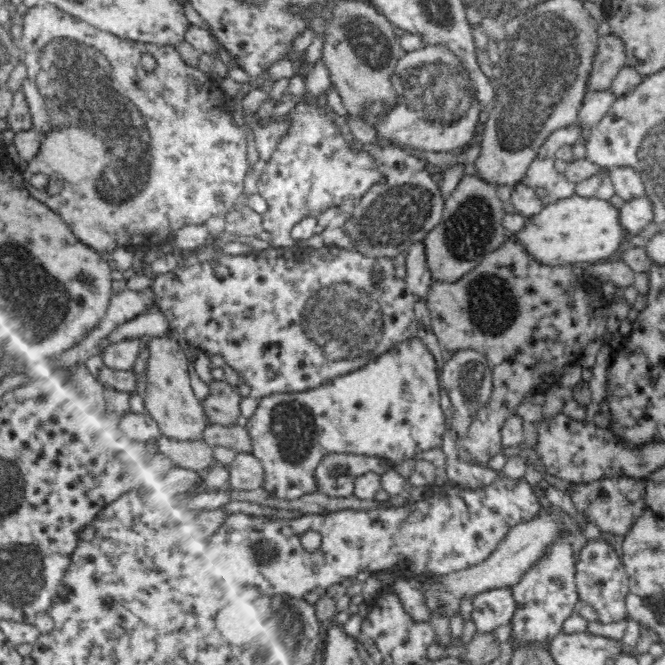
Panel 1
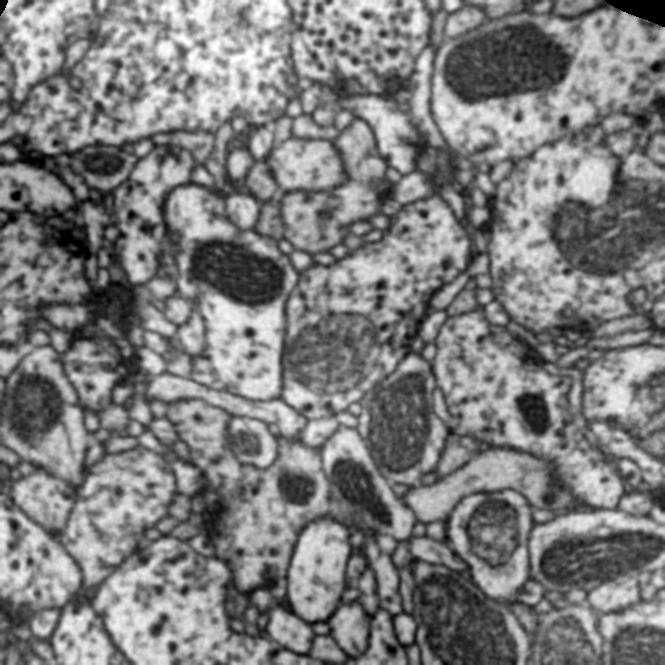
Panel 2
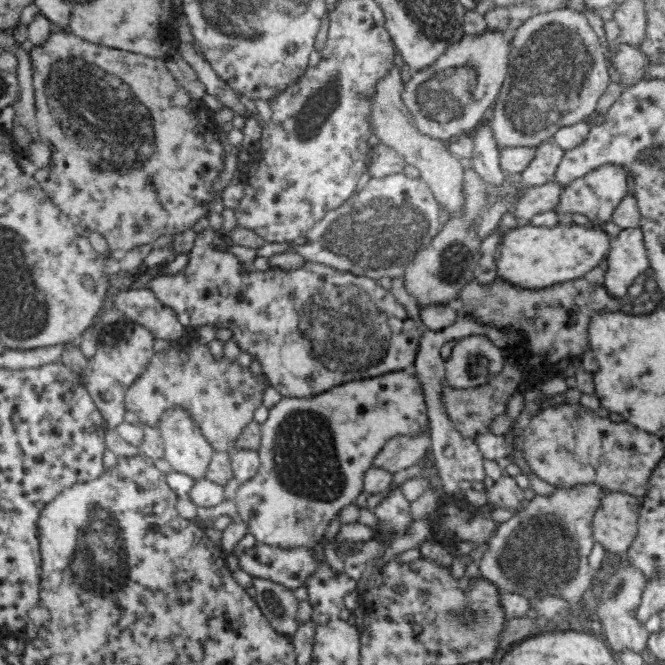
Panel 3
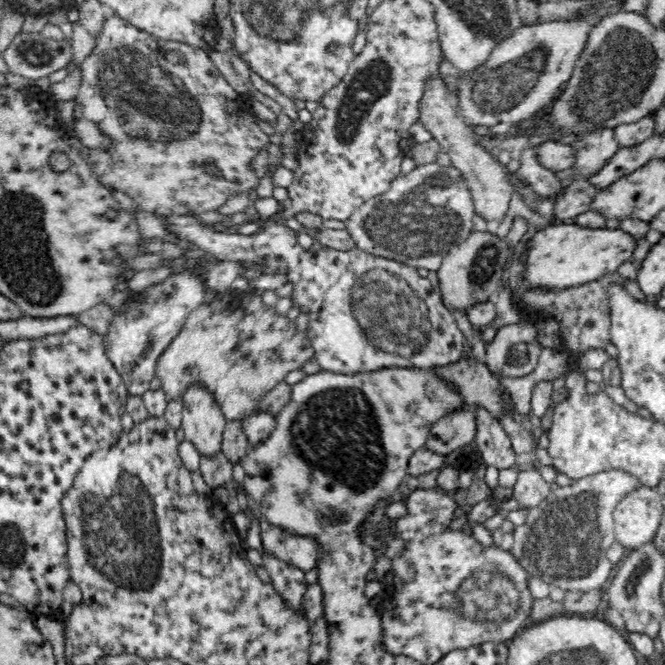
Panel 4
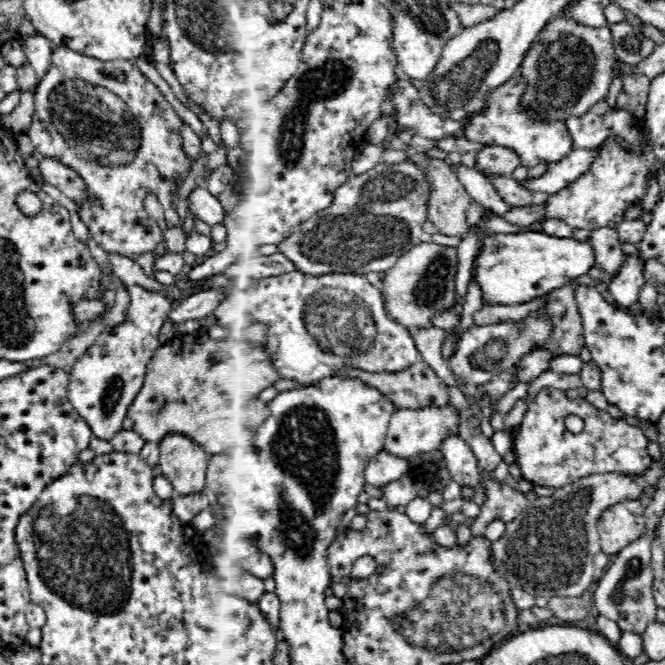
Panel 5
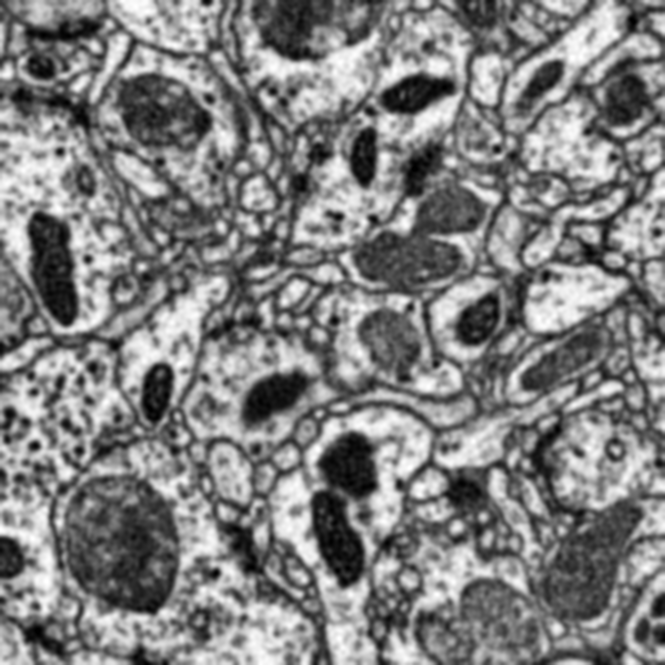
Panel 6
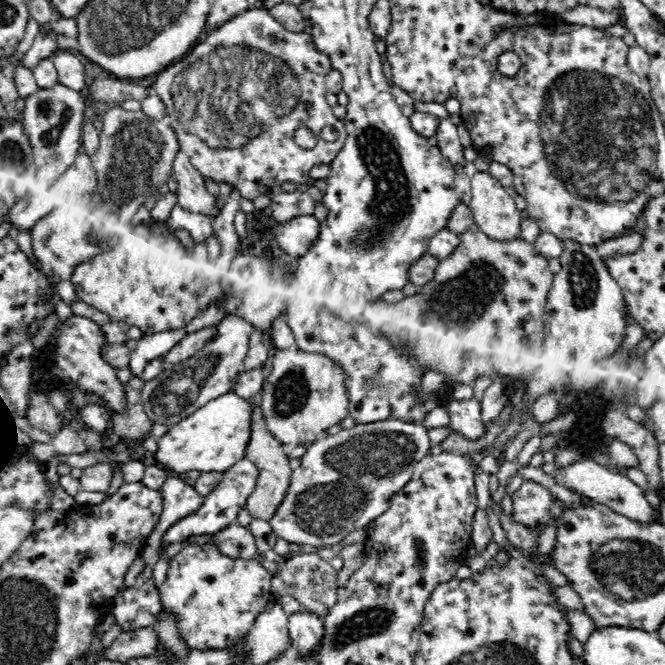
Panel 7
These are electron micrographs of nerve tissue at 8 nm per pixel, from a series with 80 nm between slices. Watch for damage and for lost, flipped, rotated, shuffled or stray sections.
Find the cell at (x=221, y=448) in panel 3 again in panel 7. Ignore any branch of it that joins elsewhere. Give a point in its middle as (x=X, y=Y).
(x=483, y=312)

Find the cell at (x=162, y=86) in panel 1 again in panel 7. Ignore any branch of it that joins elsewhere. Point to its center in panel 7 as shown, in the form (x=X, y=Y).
(x=628, y=572)

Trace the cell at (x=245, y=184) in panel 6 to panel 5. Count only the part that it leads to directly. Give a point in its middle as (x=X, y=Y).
(x=200, y=204)

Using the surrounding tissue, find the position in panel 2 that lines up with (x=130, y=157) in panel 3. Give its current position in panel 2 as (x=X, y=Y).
(x=575, y=237)

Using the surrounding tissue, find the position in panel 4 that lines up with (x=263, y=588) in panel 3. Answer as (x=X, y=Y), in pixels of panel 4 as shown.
(x=282, y=576)

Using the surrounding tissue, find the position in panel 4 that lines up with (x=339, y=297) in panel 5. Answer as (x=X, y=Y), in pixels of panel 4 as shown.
(x=390, y=286)

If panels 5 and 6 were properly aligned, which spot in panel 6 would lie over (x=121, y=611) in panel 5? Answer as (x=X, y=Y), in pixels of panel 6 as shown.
(x=159, y=605)

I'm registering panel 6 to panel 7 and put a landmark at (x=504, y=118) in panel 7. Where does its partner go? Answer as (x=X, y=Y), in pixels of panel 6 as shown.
(x=210, y=570)

